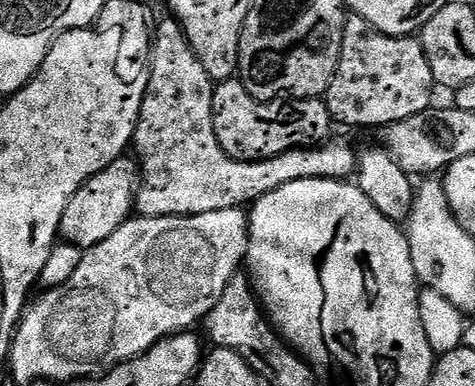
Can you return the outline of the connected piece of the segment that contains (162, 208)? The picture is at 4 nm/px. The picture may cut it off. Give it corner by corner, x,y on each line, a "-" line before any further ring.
174,17
167,18
161,23
159,20
154,27
152,60
148,66
148,88
142,101
134,140
134,158
140,168
135,210
143,218
214,213
218,209
235,207
244,209
266,193
274,193
274,189
282,189
282,185
290,185
290,181
347,180
355,176
358,151
348,143
325,141
314,147
299,147
269,159
261,159
259,163
245,163
242,159
230,158
222,149
222,145
218,145
218,137
214,133
212,116
214,81
206,73
200,58
194,53
180,22

